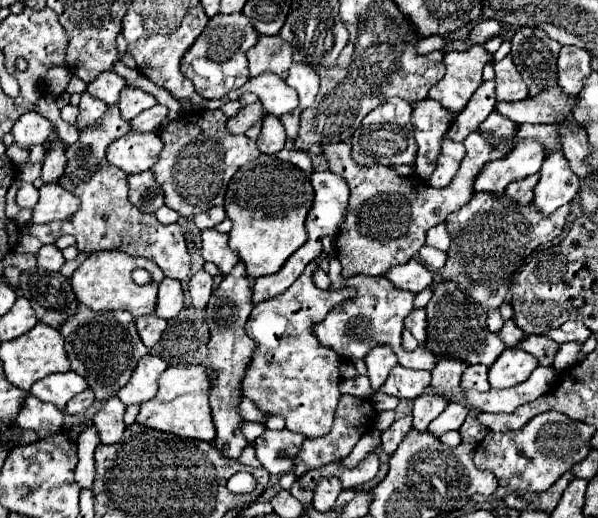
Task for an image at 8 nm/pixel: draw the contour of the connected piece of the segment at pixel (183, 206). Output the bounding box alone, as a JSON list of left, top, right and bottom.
[152,110,262,218]

